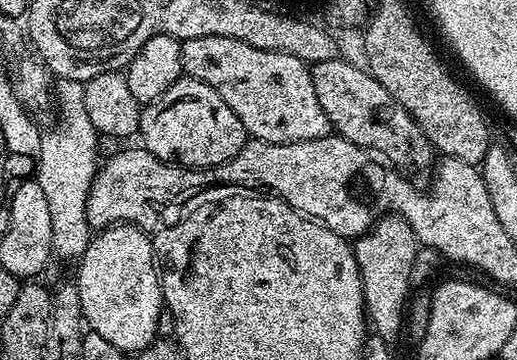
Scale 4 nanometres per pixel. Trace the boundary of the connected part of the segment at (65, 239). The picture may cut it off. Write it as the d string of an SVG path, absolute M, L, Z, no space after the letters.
M58 80L55 85L55 109L61 112L57 126L50 133L46 132L41 138L41 150L37 156L35 179L39 187L43 187L43 195L47 199L47 207L51 210L51 243L53 244L53 257L73 257L79 259L83 251L87 251L91 240L91 230L87 223L87 195L91 191L91 183L97 176L99 157L97 161L97 129L87 119L87 111L83 103L85 86L80 81Z

